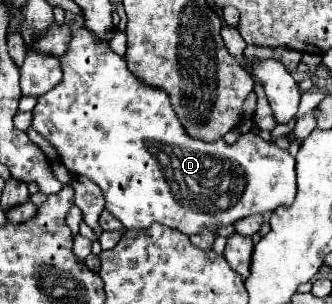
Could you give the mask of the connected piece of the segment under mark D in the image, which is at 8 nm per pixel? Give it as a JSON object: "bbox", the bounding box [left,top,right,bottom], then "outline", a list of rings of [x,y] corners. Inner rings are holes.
{"bbox":[32,27,296,235],"outline":[[[82,27],[74,33],[72,41],[70,41],[70,49],[66,53],[66,57],[62,57],[62,71],[64,71],[64,77],[62,81],[50,89],[48,93],[44,93],[42,97],[38,97],[38,103],[32,111],[32,129],[38,131],[46,141],[50,141],[58,155],[60,155],[60,161],[66,165],[66,169],[74,175],[84,175],[88,179],[92,179],[104,193],[104,199],[106,199],[106,211],[110,211],[118,221],[122,221],[122,225],[126,229],[148,229],[154,221],[162,223],[162,225],[168,225],[172,229],[178,229],[186,235],[200,235],[202,231],[212,231],[216,233],[218,229],[226,227],[226,225],[234,225],[236,221],[248,217],[248,215],[264,215],[264,213],[272,213],[276,211],[278,207],[284,207],[284,205],[292,205],[294,199],[296,199],[296,161],[294,157],[280,149],[276,143],[272,141],[266,141],[262,139],[258,133],[250,131],[246,135],[240,135],[238,141],[234,145],[228,145],[224,139],[218,139],[218,141],[200,141],[196,137],[190,137],[188,131],[182,127],[178,115],[174,113],[174,107],[170,103],[170,95],[164,91],[164,89],[156,89],[152,85],[144,85],[130,69],[128,69],[128,63],[124,57],[120,57],[118,53],[114,53],[110,49],[110,45],[106,41],[100,41],[94,33],[90,33],[90,29]]]}

